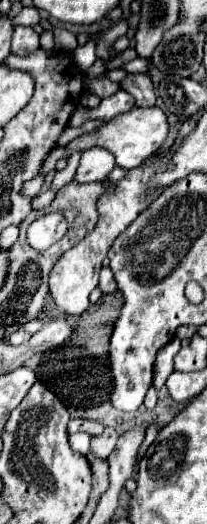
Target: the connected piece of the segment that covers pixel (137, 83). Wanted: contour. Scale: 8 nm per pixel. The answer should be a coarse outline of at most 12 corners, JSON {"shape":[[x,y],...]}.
{"shape":[[129,74],[121,88],[141,108],[155,106],[153,82],[147,74]]}

